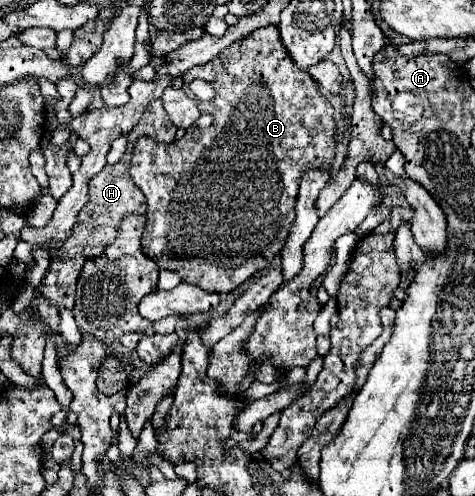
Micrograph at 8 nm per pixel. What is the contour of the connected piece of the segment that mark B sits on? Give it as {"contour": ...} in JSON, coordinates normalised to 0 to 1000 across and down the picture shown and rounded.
{"contour":[[[583,52],[545,56],[528,73],[486,89],[453,121],[394,141],[385,149],[385,185],[398,198],[411,198],[411,190],[398,181],[398,165],[411,161],[411,157],[436,161],[453,177],[453,198],[448,202],[440,202],[440,206],[415,202],[419,222],[448,234],[448,250],[440,258],[394,262],[385,282],[368,282],[364,290],[343,290],[343,286],[331,286],[322,278],[293,278],[288,290],[284,290],[284,302],[280,302],[280,323],[276,323],[272,347],[276,347],[280,367],[309,395],[309,427],[305,427],[309,460],[301,468],[301,504],[305,504],[305,512],[318,516],[331,528],[335,540],[364,544],[381,565],[398,565],[398,573],[411,573],[411,577],[423,577],[436,589],[457,589],[461,593],[461,589],[486,589],[503,573],[520,569],[524,560],[533,560],[537,552],[545,552],[545,548],[554,548],[562,540],[571,540],[583,528],[587,508],[592,508],[592,500],[596,500],[596,492],[604,484],[608,460],[613,460],[613,452],[621,444],[621,403],[625,403],[625,387],[629,387],[629,363],[651,339],[676,339],[680,331],[697,331],[701,327],[701,319],[705,319],[701,270],[705,270],[709,250],[701,242],[701,218],[684,202],[684,194],[672,185],[663,161],[655,153],[646,153],[646,145],[629,141],[621,133],[621,125],[613,121],[613,113],[604,109],[604,101],[596,97]]]}

